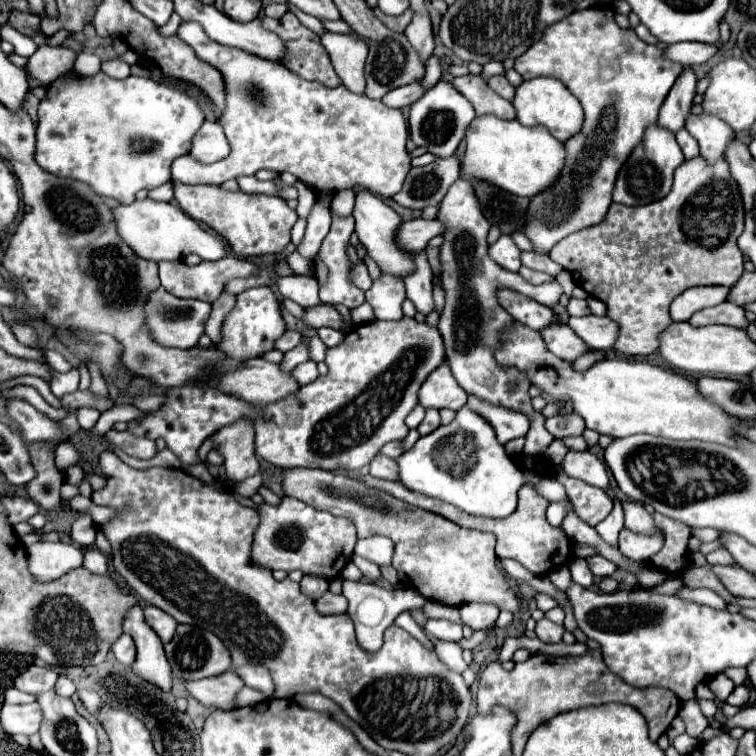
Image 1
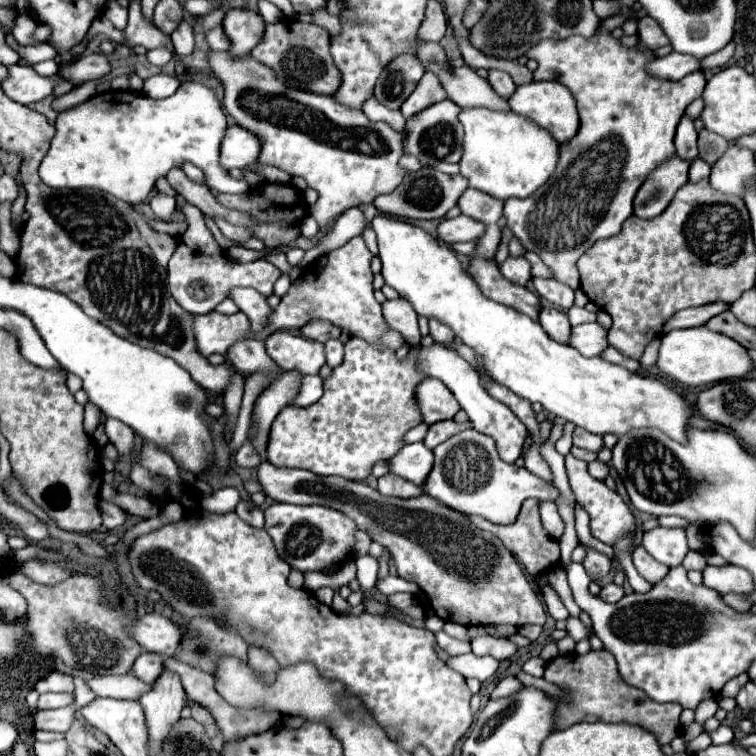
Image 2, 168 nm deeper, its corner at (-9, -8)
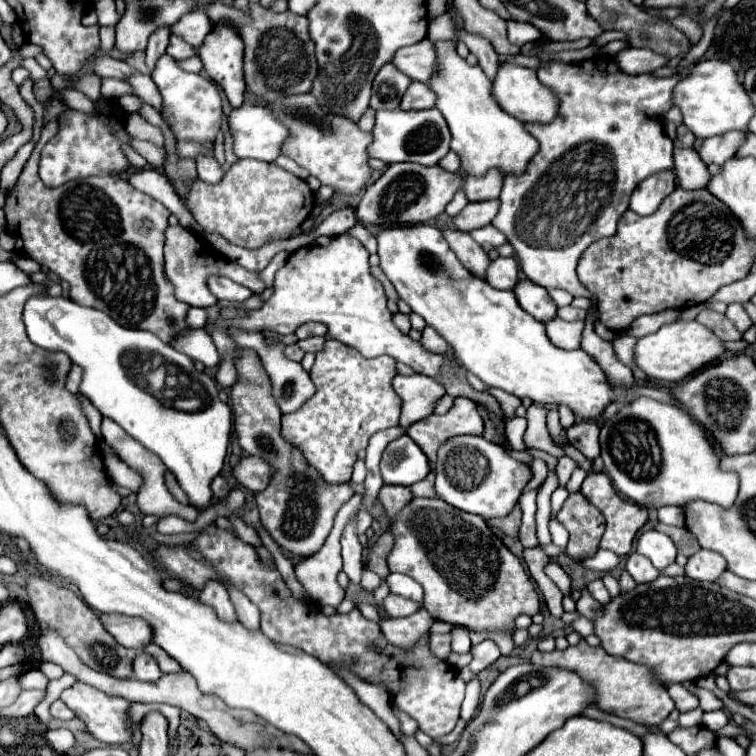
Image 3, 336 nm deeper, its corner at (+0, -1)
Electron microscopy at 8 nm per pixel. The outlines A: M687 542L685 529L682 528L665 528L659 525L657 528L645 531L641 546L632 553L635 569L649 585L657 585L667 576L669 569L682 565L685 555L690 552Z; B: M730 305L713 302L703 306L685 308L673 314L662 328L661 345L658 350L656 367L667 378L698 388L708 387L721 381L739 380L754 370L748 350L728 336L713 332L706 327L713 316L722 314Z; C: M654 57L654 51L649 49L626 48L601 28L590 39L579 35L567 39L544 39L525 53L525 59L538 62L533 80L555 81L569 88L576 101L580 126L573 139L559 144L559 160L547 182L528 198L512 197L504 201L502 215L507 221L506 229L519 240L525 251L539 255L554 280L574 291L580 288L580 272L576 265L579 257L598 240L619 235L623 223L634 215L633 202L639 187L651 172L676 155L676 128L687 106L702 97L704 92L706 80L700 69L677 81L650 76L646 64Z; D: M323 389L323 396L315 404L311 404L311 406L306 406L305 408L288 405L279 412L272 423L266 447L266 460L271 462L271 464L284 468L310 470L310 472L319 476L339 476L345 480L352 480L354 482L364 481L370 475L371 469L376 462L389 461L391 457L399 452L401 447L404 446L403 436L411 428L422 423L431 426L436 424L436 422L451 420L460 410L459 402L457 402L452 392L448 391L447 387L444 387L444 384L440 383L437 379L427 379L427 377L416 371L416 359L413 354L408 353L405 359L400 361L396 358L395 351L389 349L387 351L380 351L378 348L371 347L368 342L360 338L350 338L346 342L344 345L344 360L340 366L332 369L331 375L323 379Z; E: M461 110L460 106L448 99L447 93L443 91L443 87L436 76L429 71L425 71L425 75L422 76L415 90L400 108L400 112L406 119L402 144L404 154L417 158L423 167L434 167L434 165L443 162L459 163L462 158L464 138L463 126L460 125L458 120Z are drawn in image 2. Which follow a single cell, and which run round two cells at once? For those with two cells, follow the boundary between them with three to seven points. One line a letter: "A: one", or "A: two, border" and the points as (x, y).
A: two, border (641, 545), (659, 562), (669, 568)
B: two, border (705, 325), (676, 328), (662, 335)
C: one
D: two, border (424, 377), (414, 388), (414, 400), (422, 422)
E: two, border (447, 99), (445, 98), (433, 103), (406, 119)

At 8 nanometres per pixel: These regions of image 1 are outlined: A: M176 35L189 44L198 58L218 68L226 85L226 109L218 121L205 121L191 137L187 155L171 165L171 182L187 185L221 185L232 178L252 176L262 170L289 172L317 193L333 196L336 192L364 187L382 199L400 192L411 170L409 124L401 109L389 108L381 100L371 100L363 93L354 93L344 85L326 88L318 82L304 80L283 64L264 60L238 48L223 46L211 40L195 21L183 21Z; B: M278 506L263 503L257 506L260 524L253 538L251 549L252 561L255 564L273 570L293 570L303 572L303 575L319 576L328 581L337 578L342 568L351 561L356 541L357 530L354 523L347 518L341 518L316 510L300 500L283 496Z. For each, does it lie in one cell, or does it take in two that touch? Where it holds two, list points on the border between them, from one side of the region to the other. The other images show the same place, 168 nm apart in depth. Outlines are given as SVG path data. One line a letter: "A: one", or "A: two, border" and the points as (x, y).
A: two, border (218, 120), (229, 146), (227, 154), (222, 159), (212, 163), (202, 163), (187, 155)
B: one

